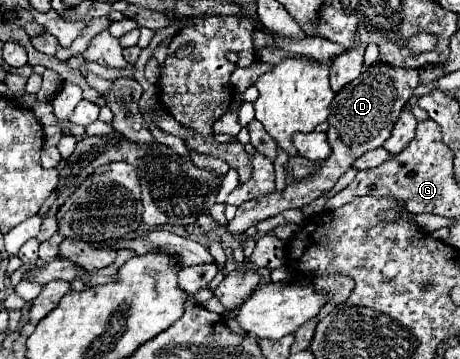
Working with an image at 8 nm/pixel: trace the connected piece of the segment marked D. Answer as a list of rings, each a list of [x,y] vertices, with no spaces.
[[[377,62],[369,70],[363,70],[363,74],[355,82],[351,82],[349,86],[345,86],[341,92],[335,94],[335,100],[331,106],[331,116],[327,120],[329,122],[327,138],[333,148],[333,154],[327,160],[323,160],[321,166],[309,178],[297,180],[295,184],[285,186],[283,192],[273,192],[259,200],[251,200],[251,202],[239,206],[233,222],[227,224],[227,232],[233,236],[239,236],[247,228],[257,226],[261,220],[277,216],[279,212],[289,210],[289,208],[303,208],[303,206],[311,204],[315,198],[319,198],[323,192],[331,190],[335,186],[335,182],[349,170],[349,166],[361,154],[383,146],[383,142],[389,138],[395,122],[399,120],[401,110],[409,102],[417,84],[419,84],[417,70],[391,68],[381,62]]]

